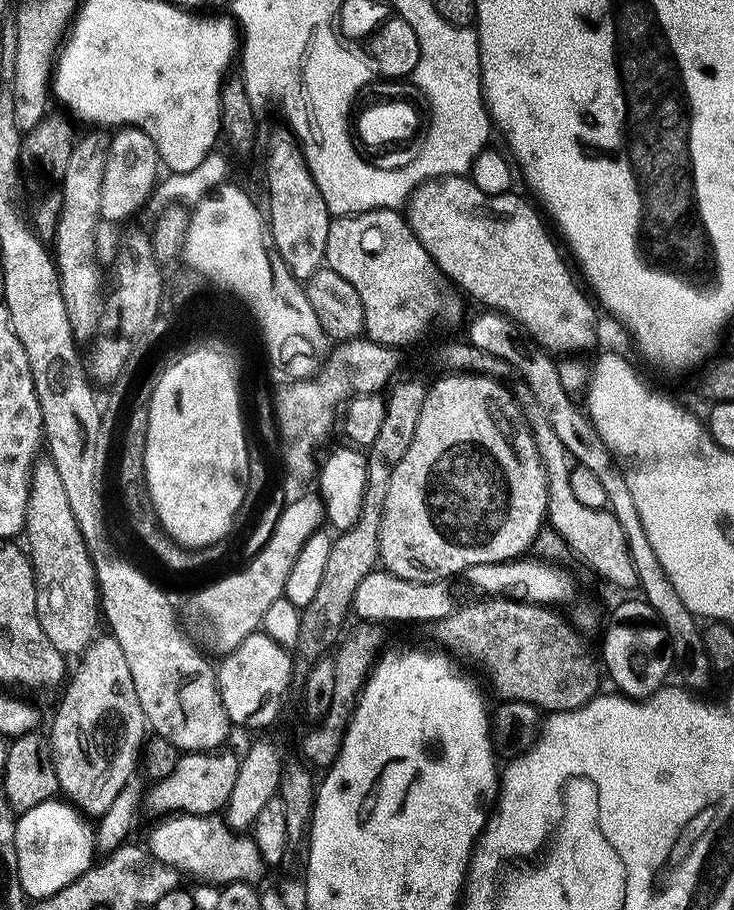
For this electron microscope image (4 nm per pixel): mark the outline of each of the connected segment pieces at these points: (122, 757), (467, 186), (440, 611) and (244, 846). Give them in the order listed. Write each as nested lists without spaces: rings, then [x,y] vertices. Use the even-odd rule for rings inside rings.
[[[104,635],[92,643],[80,662],[82,664],[76,672],[76,677],[73,680],[71,677],[63,693],[64,702],[56,714],[52,732],[50,731],[52,757],[58,770],[61,793],[88,818],[102,818],[111,810],[122,790],[126,790],[128,783],[137,775],[136,767],[141,767],[146,743],[146,721],[142,702],[138,702],[138,689],[134,686],[133,676],[130,675],[126,654],[115,636]]]
[[[448,176],[444,179],[427,181],[413,193],[406,205],[406,219],[408,225],[412,228],[413,234],[418,238],[418,242],[422,242],[422,246],[430,254],[432,261],[440,267],[440,271],[448,277],[449,281],[451,281],[461,293],[467,294],[467,292],[469,292],[474,299],[485,304],[485,306],[483,306],[485,309],[491,310],[493,313],[508,316],[513,323],[519,325],[533,341],[536,341],[536,343],[548,353],[558,354],[558,352],[564,352],[560,354],[584,354],[580,352],[590,351],[600,340],[599,334],[596,333],[596,310],[592,306],[593,301],[591,299],[588,301],[587,298],[584,297],[585,289],[583,287],[580,289],[579,286],[572,281],[572,272],[568,269],[567,262],[564,261],[565,253],[562,251],[559,243],[556,245],[555,242],[552,241],[552,236],[548,233],[549,225],[546,223],[545,217],[541,215],[535,207],[532,209],[522,197],[514,195],[515,194],[488,196],[480,189],[479,183],[473,182],[471,179],[465,178],[464,176]]]
[[[375,570],[369,573],[362,580],[362,584],[358,586],[353,605],[354,616],[355,618],[357,616],[360,622],[385,620],[388,624],[429,624],[429,626],[435,626],[440,621],[450,618],[457,611],[456,596],[450,587],[452,586],[447,581],[432,584],[411,583],[408,580],[398,579],[383,570]]]
[[[174,814],[163,820],[166,821],[152,832],[152,848],[150,847],[151,855],[160,863],[176,869],[185,877],[193,876],[194,879],[205,880],[208,884],[260,884],[259,880],[264,876],[266,865],[255,839],[236,840],[237,833],[220,818]]]

